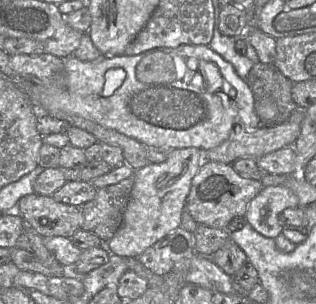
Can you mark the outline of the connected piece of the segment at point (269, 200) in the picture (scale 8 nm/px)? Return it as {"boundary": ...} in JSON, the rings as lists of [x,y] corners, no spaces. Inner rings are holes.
{"boundary":[[[285,185],[264,186],[248,204],[244,218],[258,233],[275,239],[283,231],[282,212],[286,208],[298,208],[298,203],[298,197]]]}

